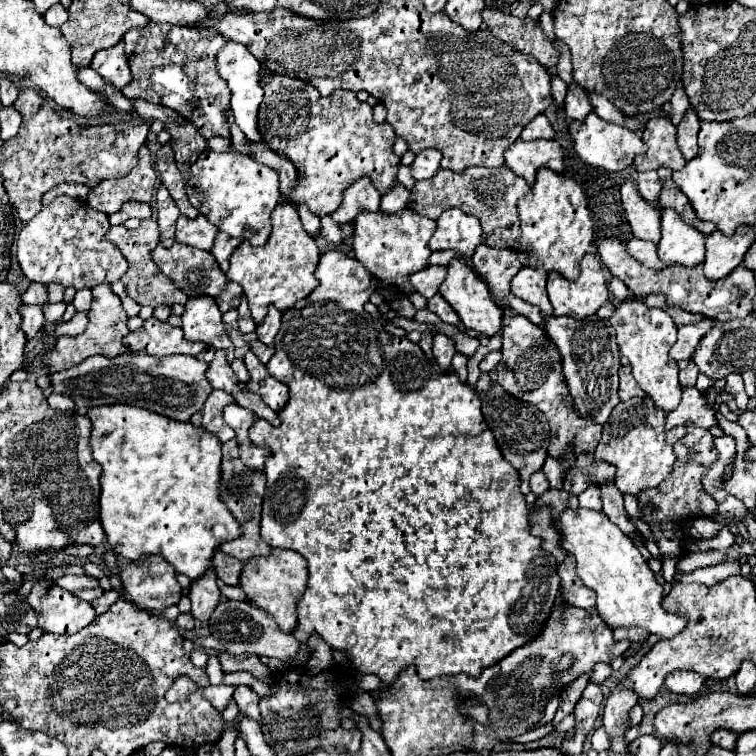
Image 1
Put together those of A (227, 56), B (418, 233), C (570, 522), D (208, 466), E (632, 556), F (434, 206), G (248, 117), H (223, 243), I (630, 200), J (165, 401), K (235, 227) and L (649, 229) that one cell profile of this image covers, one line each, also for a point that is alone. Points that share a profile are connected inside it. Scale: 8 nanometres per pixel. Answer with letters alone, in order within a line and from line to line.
A G
B
C E
D
F
H
I L
J
K

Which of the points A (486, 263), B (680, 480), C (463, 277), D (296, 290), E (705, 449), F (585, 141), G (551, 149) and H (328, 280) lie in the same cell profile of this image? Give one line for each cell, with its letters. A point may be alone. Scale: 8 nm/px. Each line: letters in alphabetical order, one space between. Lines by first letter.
A
B E
C
D
F
G
H

